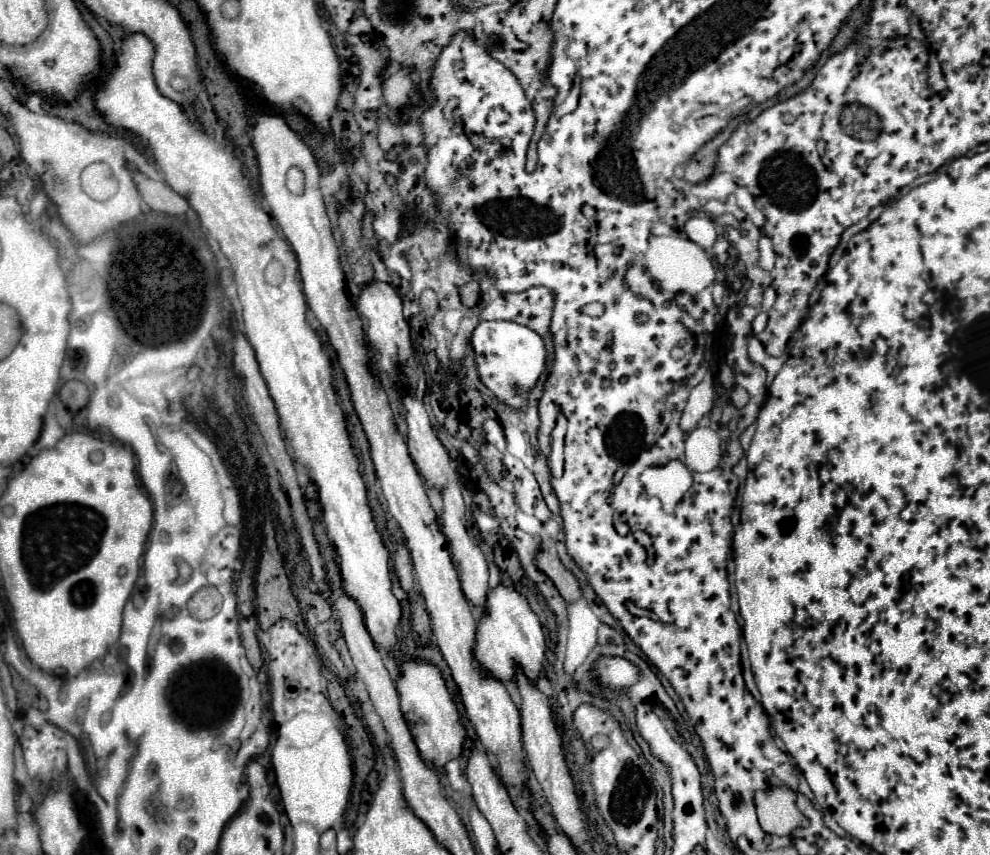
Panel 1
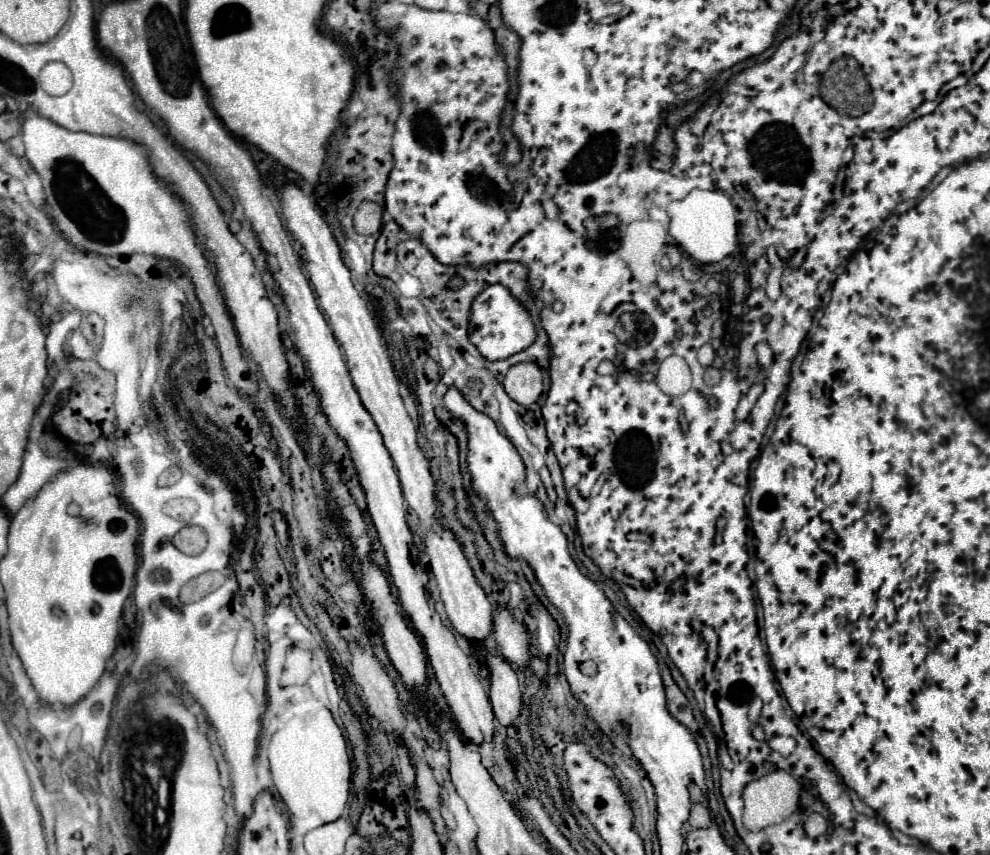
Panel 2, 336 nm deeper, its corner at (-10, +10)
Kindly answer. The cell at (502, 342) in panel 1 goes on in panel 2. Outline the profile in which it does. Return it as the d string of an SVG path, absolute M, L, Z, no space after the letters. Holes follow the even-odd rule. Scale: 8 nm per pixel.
M489 285L483 289L471 307L469 319L469 341L479 349L479 353L489 361L507 359L523 349L527 349L537 339L535 325L529 311L511 295L503 285Z

